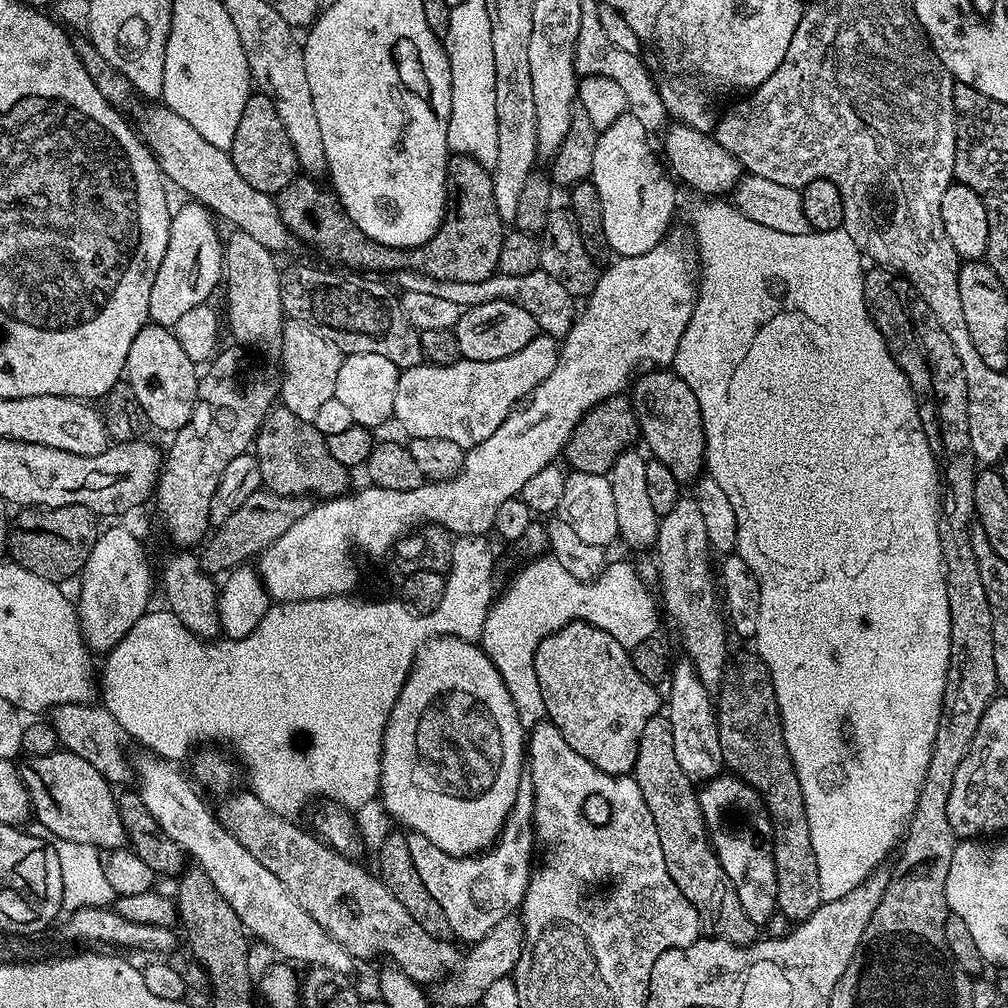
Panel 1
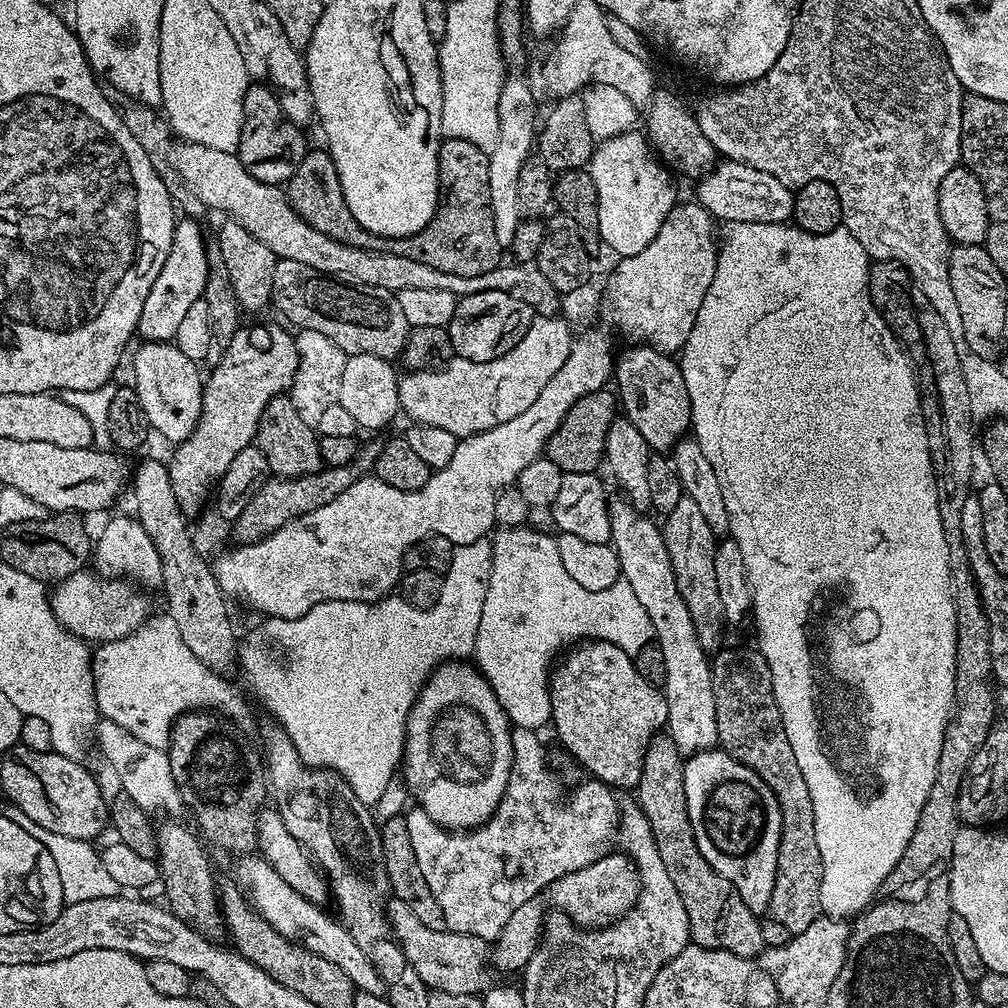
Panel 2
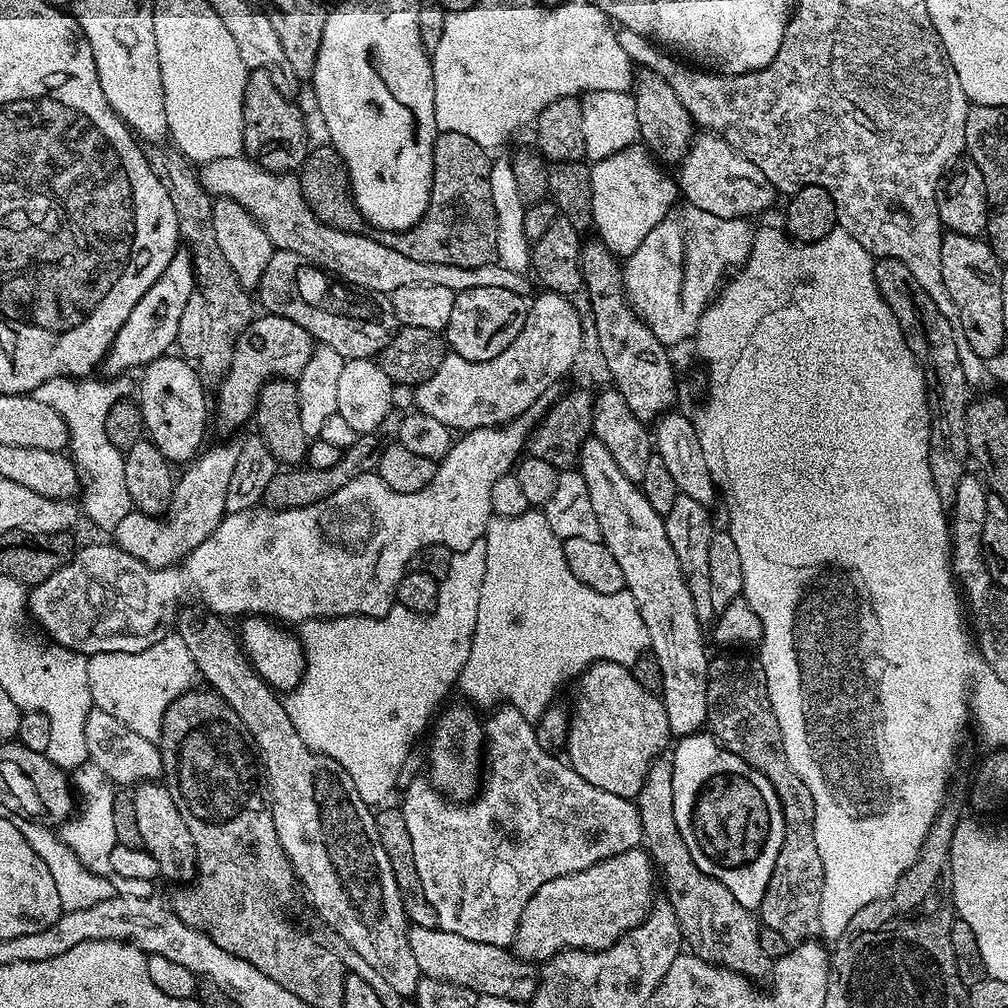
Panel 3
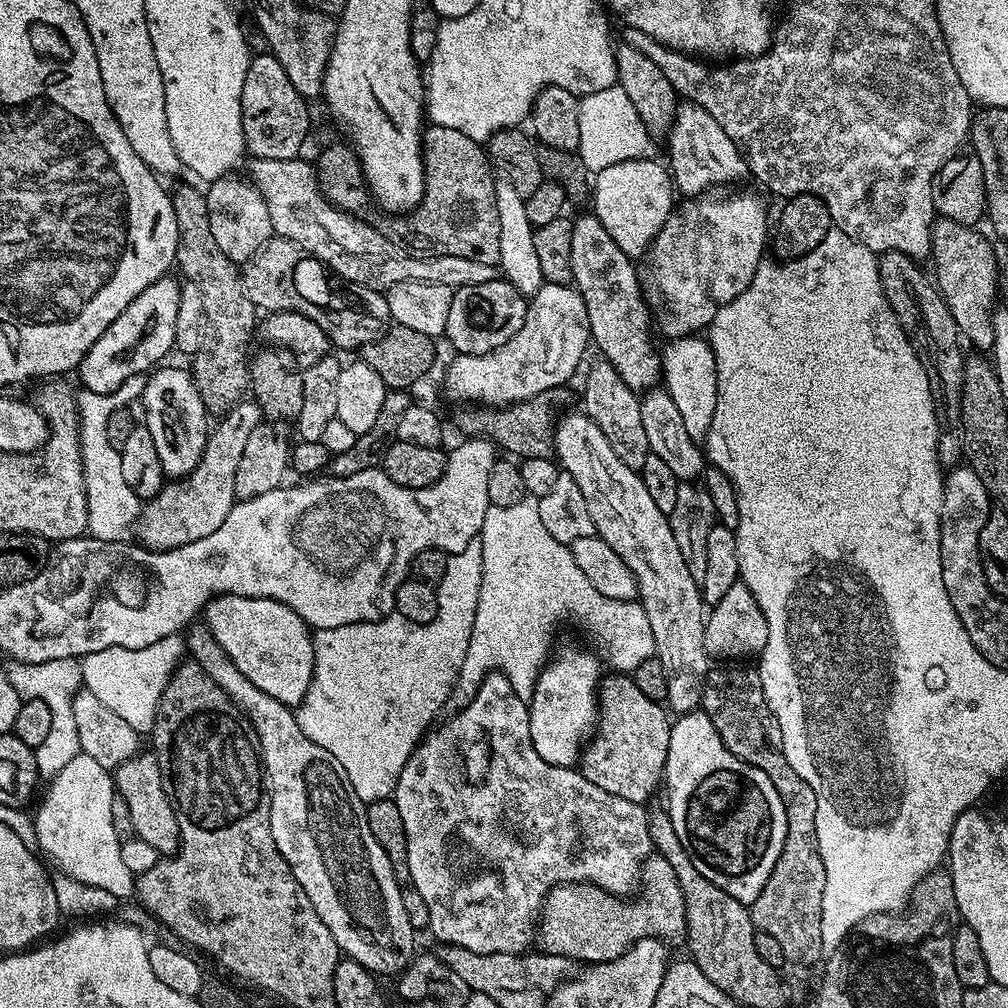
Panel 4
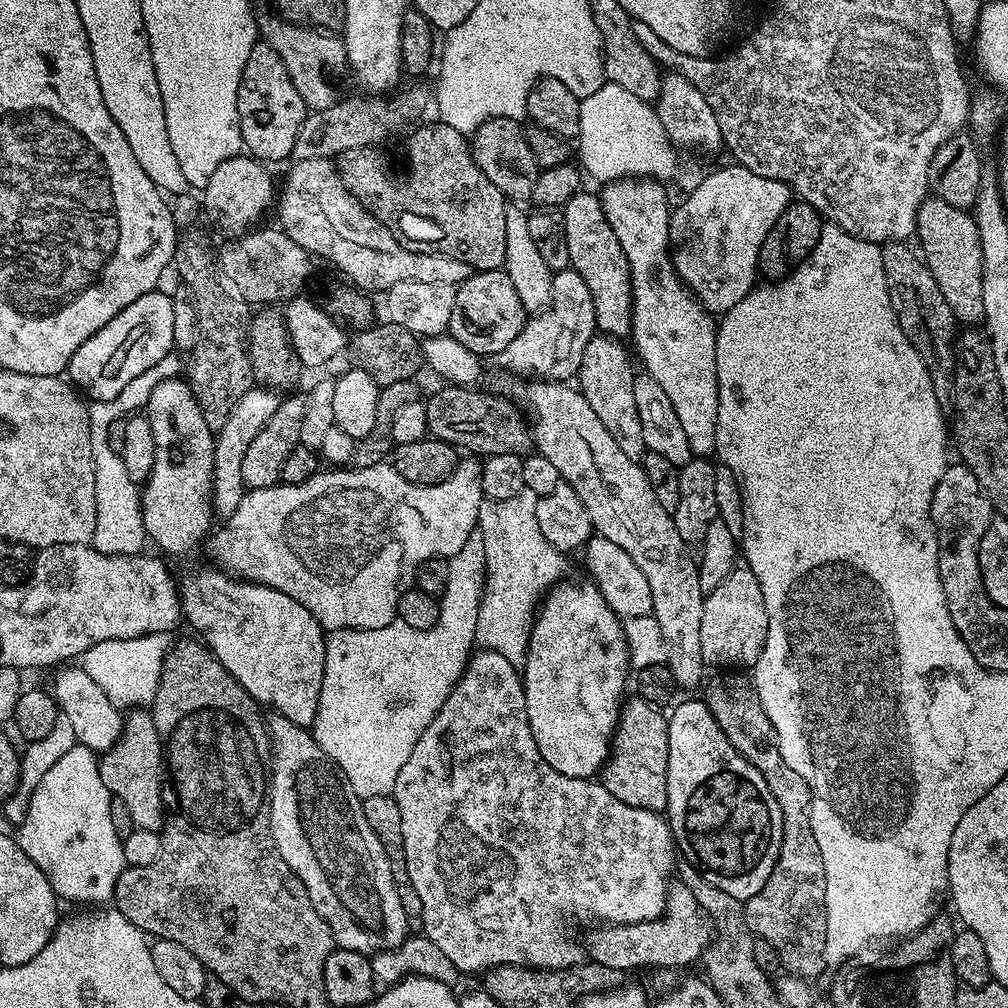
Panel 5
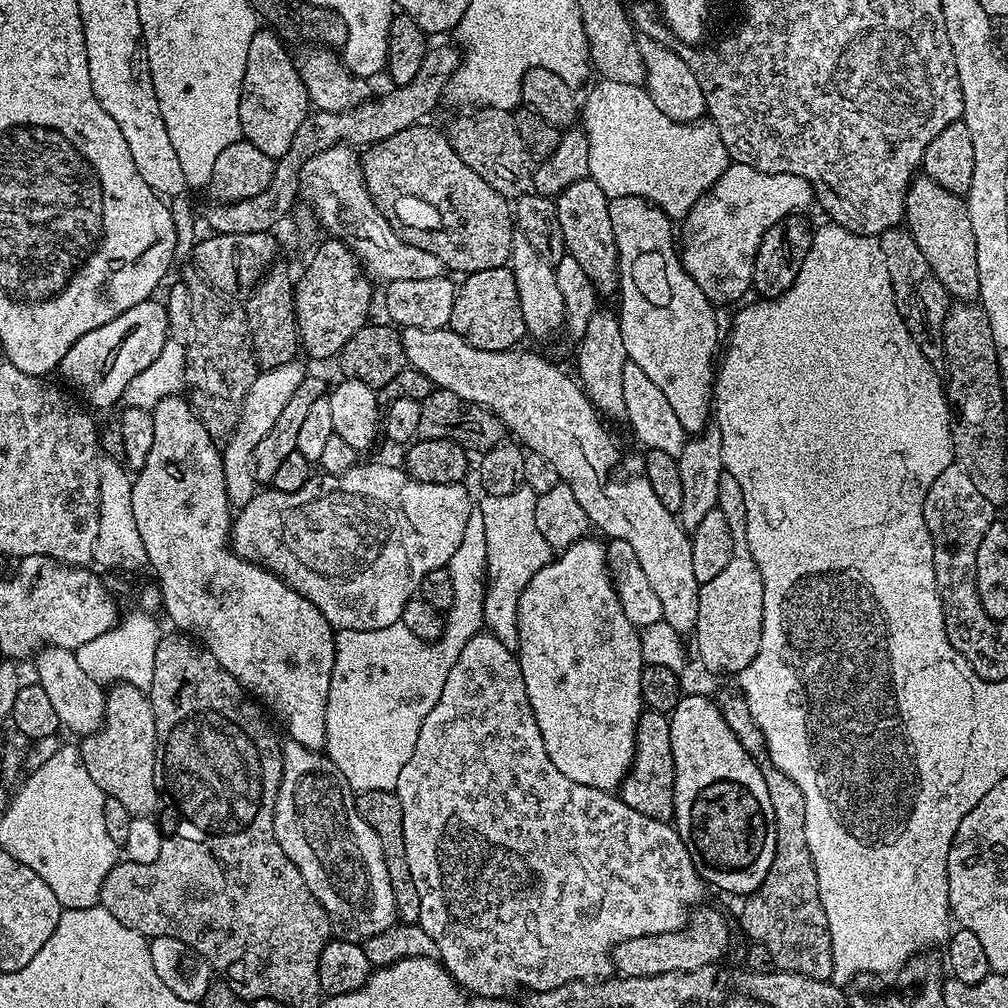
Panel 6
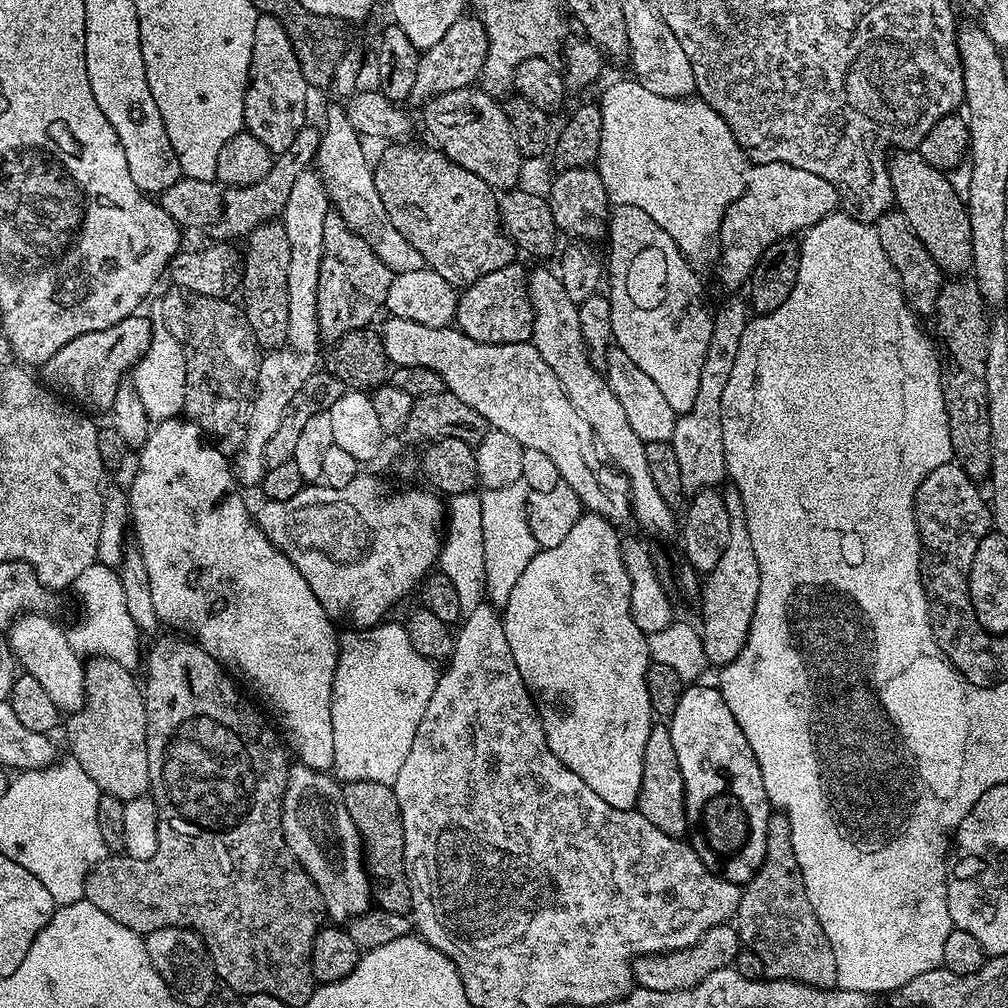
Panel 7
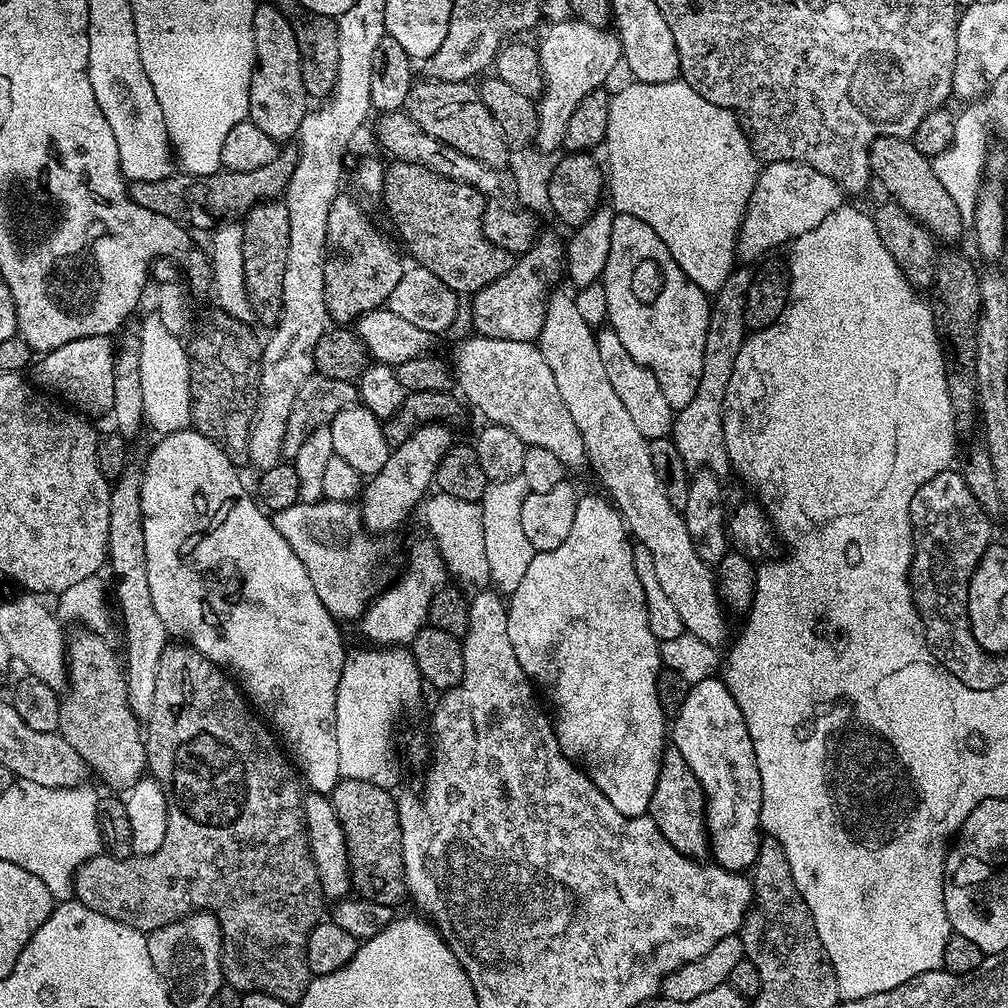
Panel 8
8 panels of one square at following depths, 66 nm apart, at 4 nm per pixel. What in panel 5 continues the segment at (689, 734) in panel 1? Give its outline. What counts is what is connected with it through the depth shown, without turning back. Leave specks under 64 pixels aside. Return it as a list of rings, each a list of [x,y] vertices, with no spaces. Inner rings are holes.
[[[543,378],[533,379],[525,384],[528,385],[521,390],[519,403],[521,405],[532,404],[530,427],[535,451],[539,455],[550,458],[551,464],[558,469],[561,481],[569,484],[574,494],[582,498],[582,506],[586,506],[586,514],[590,514],[593,529],[599,535],[610,538],[610,542],[622,546],[622,550],[626,550],[626,554],[634,558],[634,563],[642,570],[642,574],[646,574],[646,582],[650,582],[650,598],[654,598],[651,615],[662,628],[662,638],[668,647],[667,665],[674,674],[677,689],[696,687],[699,689],[705,679],[704,672],[706,672],[699,638],[706,594],[698,582],[697,561],[688,553],[691,552],[689,545],[682,542],[682,537],[679,536],[672,521],[672,513],[662,510],[658,498],[654,498],[654,490],[650,490],[650,481],[647,480],[643,467],[631,461],[630,458],[626,458],[626,455],[618,450],[617,443],[606,430],[606,426],[602,426],[598,414],[590,410],[590,402],[586,402],[584,393],[579,387],[568,382]]]

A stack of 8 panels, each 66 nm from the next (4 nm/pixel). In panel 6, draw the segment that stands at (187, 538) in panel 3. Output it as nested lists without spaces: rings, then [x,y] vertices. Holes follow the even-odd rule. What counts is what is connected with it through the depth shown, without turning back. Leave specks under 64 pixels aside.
[[[299,359],[286,362],[282,366],[265,368],[257,371],[254,382],[242,402],[240,417],[237,420],[236,429],[222,444],[222,474],[226,480],[226,494],[233,509],[244,508],[254,498],[258,491],[258,481],[256,475],[252,473],[252,463],[254,462],[254,450],[258,450],[258,442],[270,434],[274,422],[282,414],[282,409],[290,398],[294,398],[294,390],[302,386],[306,369],[300,365]]]

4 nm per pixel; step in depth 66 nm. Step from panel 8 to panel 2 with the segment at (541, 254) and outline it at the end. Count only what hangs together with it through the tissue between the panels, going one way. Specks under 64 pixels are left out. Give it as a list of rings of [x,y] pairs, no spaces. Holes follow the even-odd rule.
[[[482,290],[478,294],[461,296],[457,299],[454,318],[448,323],[448,333],[453,353],[461,360],[490,362],[502,358],[526,334],[534,309],[526,302],[514,298],[512,293],[502,290]]]

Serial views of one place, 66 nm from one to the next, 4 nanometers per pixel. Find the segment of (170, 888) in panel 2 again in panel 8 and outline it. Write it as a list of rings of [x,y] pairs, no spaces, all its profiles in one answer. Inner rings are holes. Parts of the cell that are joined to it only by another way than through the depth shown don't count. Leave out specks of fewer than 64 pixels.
[[[76,630],[66,640],[68,682],[60,696],[59,733],[84,760],[109,784],[109,789],[127,790],[145,779],[148,749],[142,735],[141,721],[132,713],[128,687],[119,655],[112,653],[101,633]]]

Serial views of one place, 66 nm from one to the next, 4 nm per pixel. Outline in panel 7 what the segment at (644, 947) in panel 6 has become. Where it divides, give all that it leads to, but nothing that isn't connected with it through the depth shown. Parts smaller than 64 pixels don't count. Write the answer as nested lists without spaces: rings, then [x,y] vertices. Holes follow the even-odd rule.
[[[731,923],[719,924],[710,929],[693,948],[635,957],[632,962],[632,975],[639,987],[663,992],[681,992],[698,986],[698,982],[702,982],[702,978],[706,978],[708,974],[714,974],[714,970],[735,965],[741,947],[740,936],[735,927]]]

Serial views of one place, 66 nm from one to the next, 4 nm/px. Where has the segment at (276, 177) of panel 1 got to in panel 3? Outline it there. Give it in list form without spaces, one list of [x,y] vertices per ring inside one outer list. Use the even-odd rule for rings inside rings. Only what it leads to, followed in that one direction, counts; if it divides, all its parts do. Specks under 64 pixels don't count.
[[[253,68],[248,73],[244,91],[244,151],[243,155],[255,164],[273,170],[296,170],[310,151],[308,128],[296,104],[284,97],[276,85],[277,77],[264,68]]]

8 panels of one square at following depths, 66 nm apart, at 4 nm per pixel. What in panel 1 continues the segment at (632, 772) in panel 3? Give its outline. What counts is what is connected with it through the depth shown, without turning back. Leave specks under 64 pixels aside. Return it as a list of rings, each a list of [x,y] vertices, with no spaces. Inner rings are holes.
[[[572,620],[549,636],[544,636],[534,654],[534,674],[538,678],[538,690],[542,694],[544,711],[547,719],[570,742],[586,762],[611,776],[627,776],[635,769],[638,741],[642,738],[642,730],[650,718],[657,715],[662,708],[662,696],[657,685],[646,682],[638,670],[634,670],[629,649],[618,642],[606,630],[588,624],[585,620]]]

